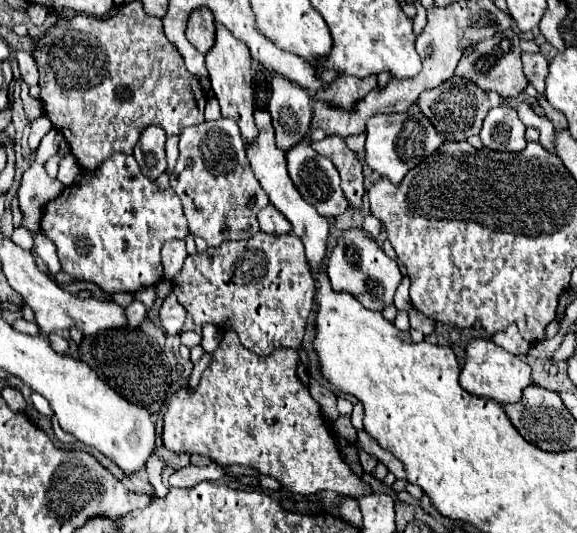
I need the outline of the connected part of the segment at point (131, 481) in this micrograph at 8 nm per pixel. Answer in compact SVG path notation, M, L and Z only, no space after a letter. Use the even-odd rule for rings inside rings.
M128 474L128 476L122 480L122 484L124 484L126 488L130 488L130 490L136 490L136 492L150 492L150 494L154 494L152 484L150 484L146 478L138 478L136 474Z

